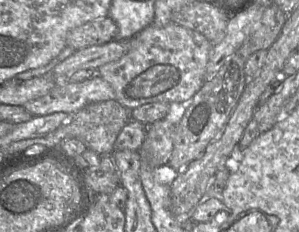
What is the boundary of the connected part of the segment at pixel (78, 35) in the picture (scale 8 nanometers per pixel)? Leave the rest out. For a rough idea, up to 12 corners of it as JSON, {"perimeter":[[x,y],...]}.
{"perimeter":[[106,16],[72,29],[66,44],[76,51],[105,44],[118,27]]}

